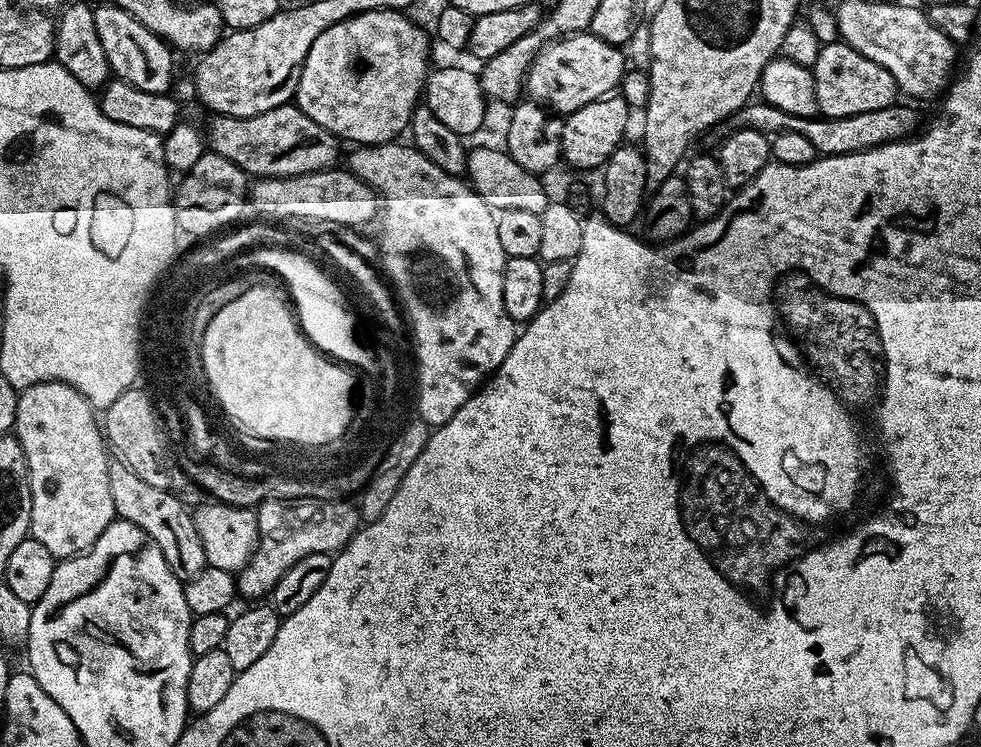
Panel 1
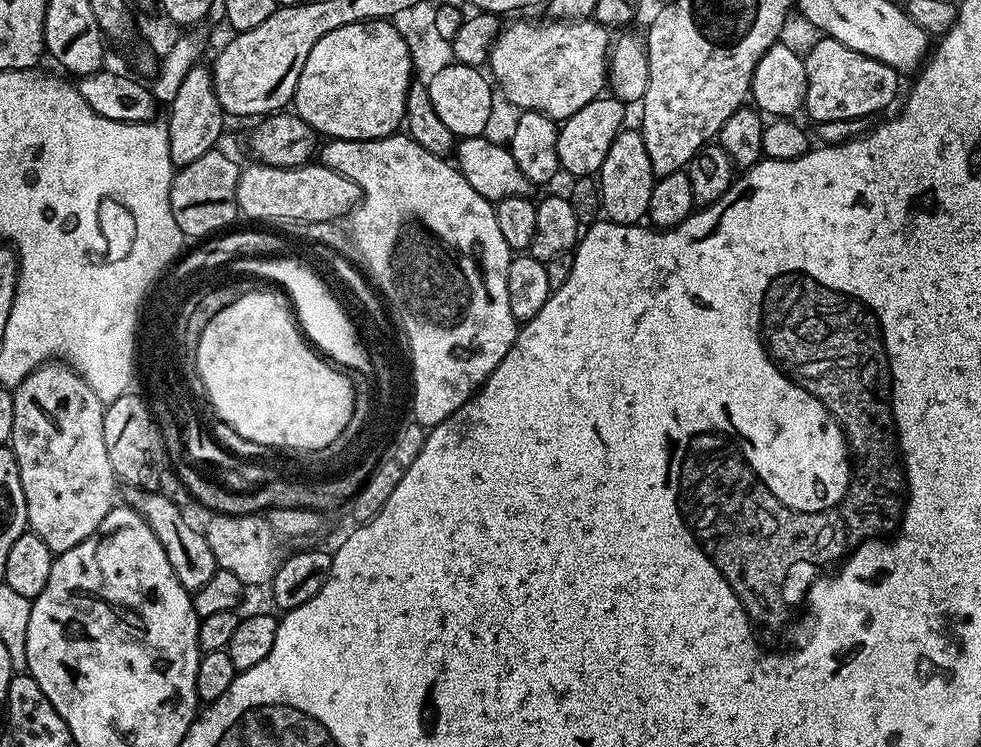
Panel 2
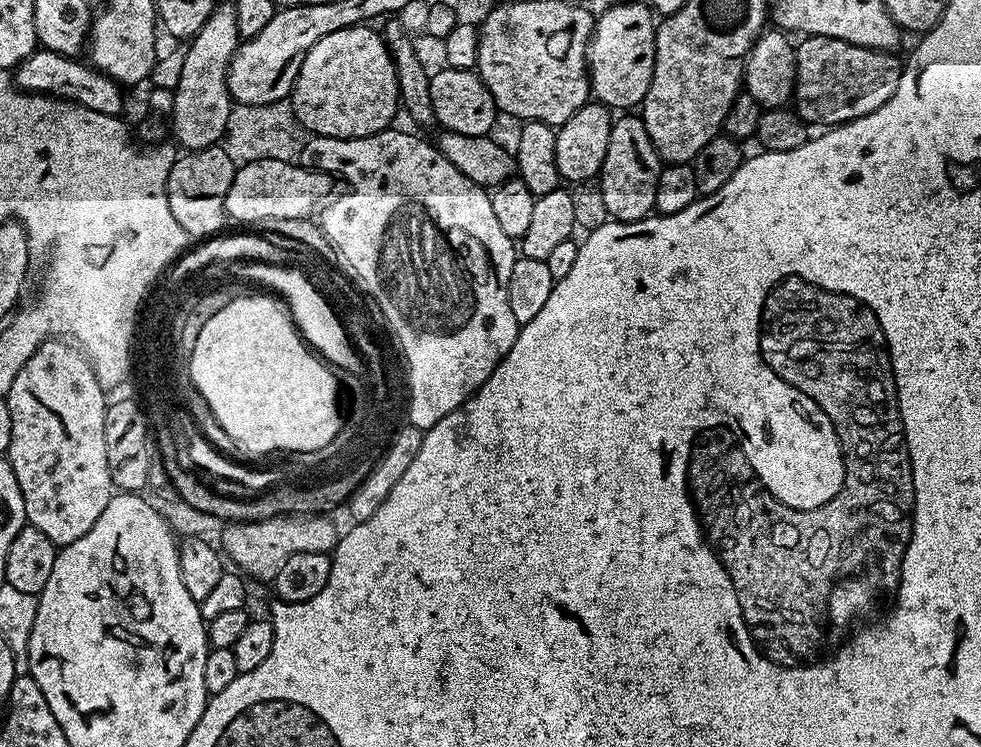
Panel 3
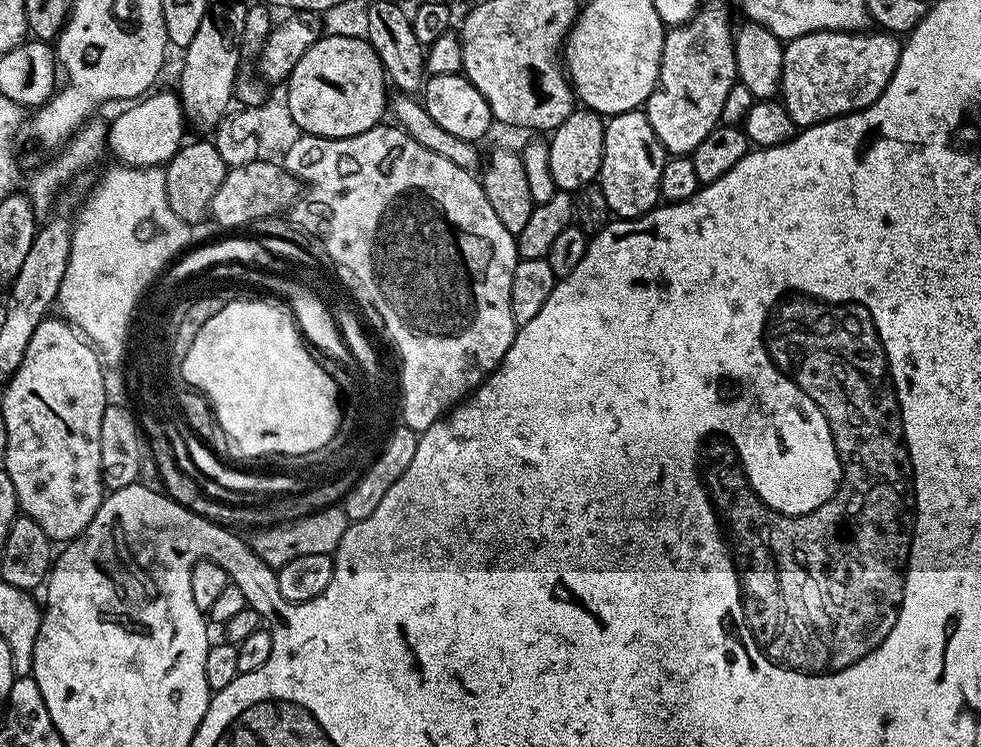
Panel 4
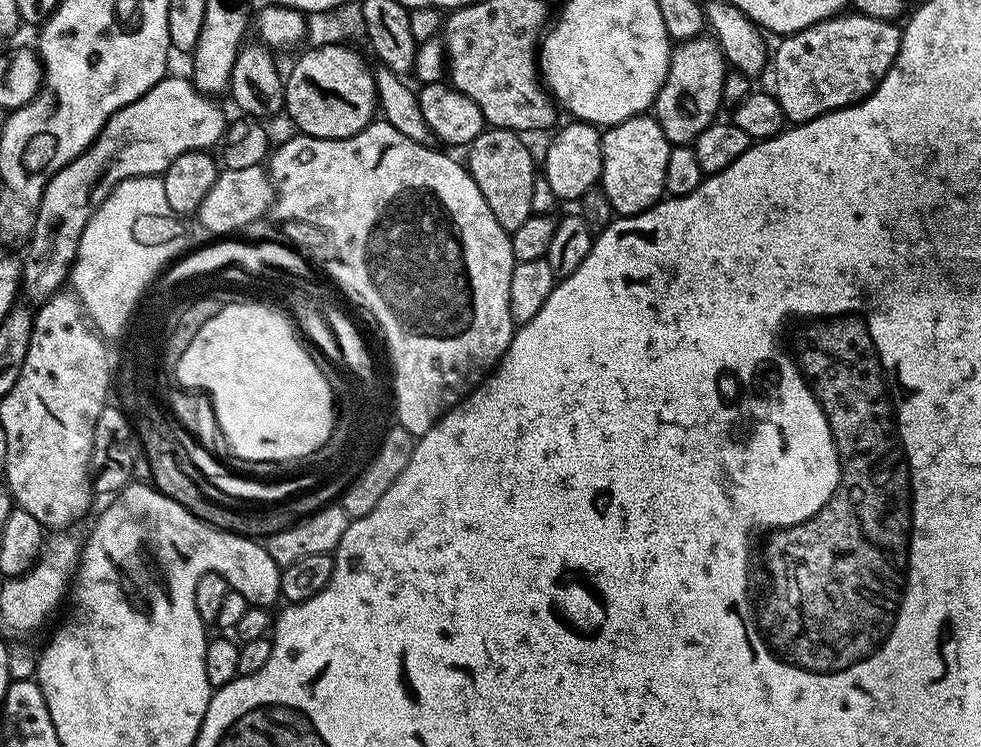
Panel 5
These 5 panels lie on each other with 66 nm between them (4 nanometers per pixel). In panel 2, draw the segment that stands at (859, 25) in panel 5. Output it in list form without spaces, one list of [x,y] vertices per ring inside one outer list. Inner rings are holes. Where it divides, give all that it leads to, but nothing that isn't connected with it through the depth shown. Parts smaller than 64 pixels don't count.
[[[824,36],[803,57],[806,68],[806,94],[803,111],[817,125],[839,120],[864,120],[892,104],[900,88],[901,73],[890,66],[842,46],[834,38]]]

